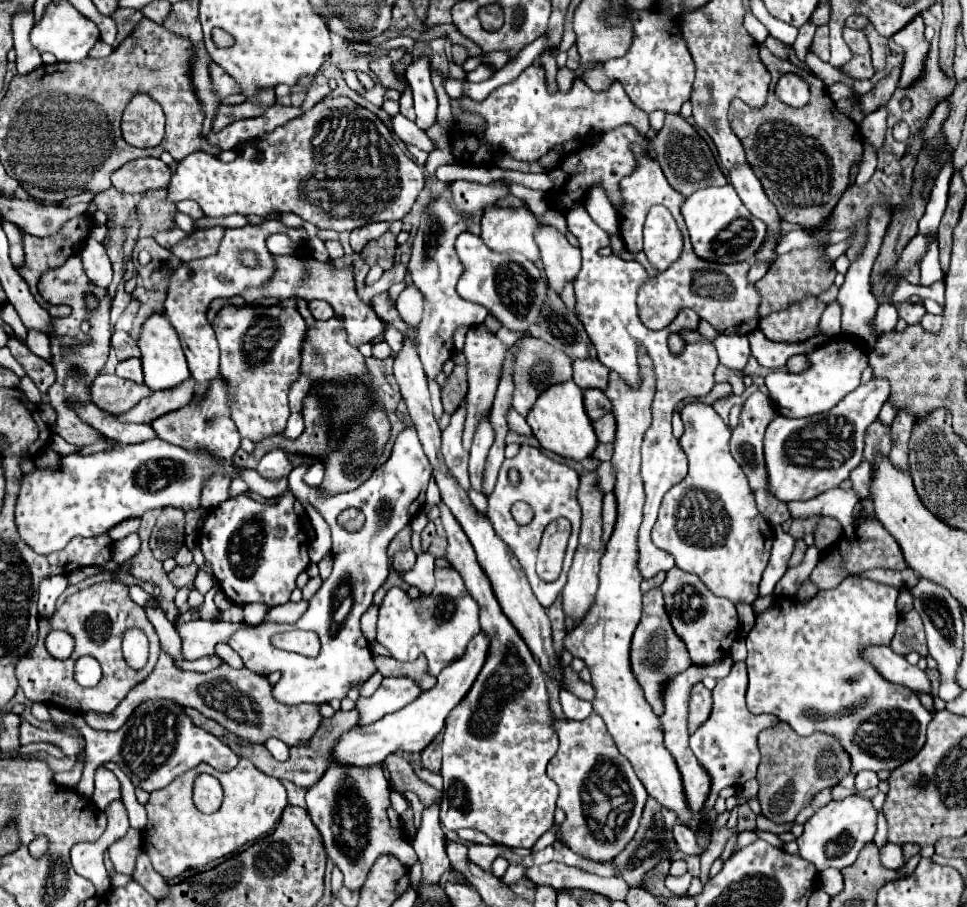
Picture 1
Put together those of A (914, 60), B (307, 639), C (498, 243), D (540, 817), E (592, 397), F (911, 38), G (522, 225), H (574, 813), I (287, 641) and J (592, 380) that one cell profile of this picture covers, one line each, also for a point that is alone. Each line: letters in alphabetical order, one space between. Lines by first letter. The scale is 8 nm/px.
A F
B I
C G
D
E
H
J

